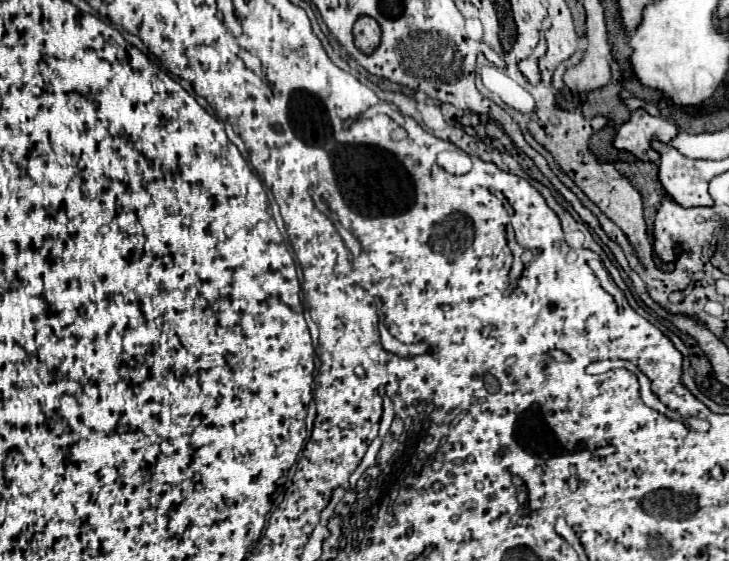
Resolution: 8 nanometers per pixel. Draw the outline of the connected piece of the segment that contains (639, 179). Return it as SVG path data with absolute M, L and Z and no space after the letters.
M642 160L630 162L630 164L628 162L616 162L614 166L642 194L646 226L648 226L648 230L652 230L654 214L656 214L656 204L654 202L662 200L662 196L664 196L662 184L658 182L658 166L652 164L652 162L642 162Z

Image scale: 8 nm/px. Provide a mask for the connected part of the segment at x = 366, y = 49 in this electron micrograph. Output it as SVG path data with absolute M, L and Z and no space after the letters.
M362 16L354 24L354 42L356 42L356 48L362 50L364 54L374 52L380 44L380 38L382 38L382 32L380 32L380 26L374 18Z

